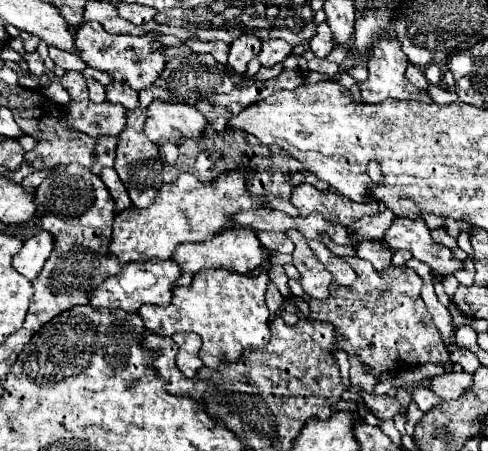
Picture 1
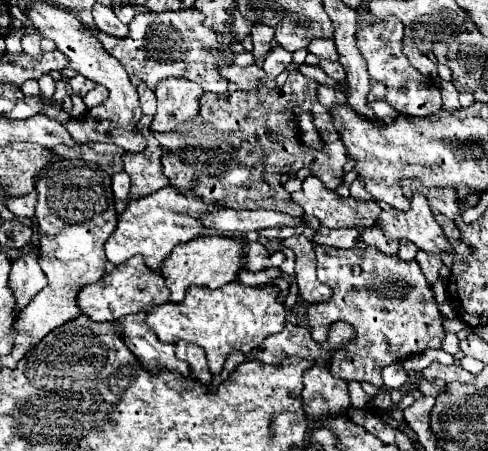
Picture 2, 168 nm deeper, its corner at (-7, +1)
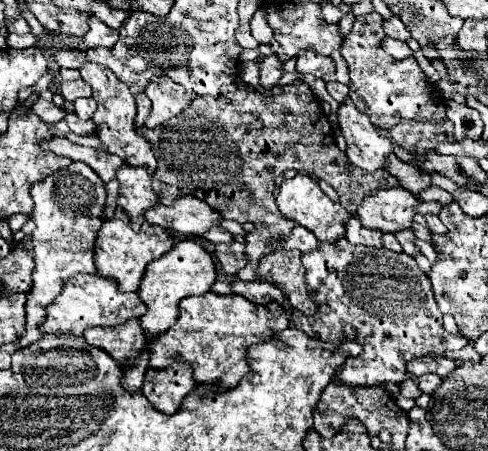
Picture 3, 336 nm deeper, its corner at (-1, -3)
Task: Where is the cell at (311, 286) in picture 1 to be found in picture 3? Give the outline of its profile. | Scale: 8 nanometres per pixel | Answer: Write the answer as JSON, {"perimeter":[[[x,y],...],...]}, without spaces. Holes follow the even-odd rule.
{"perimeter":[[[278,250],[278,252],[266,254],[260,260],[256,274],[260,278],[270,274],[272,280],[284,290],[292,308],[300,310],[302,314],[310,316],[318,310],[318,306],[308,296],[308,290],[304,284],[304,266],[300,262],[298,250]]]}

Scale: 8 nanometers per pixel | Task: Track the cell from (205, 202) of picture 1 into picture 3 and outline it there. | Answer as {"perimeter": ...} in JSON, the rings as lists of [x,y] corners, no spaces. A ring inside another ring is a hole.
{"perimeter":[[[116,208],[114,216],[110,220],[104,220],[100,230],[96,232],[96,244],[94,244],[94,264],[96,274],[102,278],[110,278],[118,284],[120,292],[136,292],[140,286],[140,280],[144,276],[144,268],[148,262],[160,258],[174,246],[172,236],[154,224],[144,222],[140,232],[134,234],[130,228],[130,220],[122,208]]]}

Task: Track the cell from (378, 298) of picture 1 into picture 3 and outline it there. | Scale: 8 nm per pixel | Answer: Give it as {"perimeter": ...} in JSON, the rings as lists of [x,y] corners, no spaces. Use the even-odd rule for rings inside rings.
{"perimeter":[[[344,238],[330,244],[318,242],[318,248],[312,252],[302,253],[304,264],[304,278],[308,284],[308,292],[312,300],[318,304],[318,312],[314,316],[304,316],[300,312],[292,314],[292,324],[306,332],[310,338],[318,338],[322,342],[340,344],[344,338],[354,338],[362,344],[362,354],[348,358],[342,370],[338,372],[338,380],[350,386],[376,386],[386,382],[400,384],[406,378],[406,362],[436,354],[442,356],[446,350],[460,350],[468,344],[468,338],[462,334],[450,334],[442,326],[442,312],[434,300],[434,292],[430,288],[430,278],[420,270],[416,260],[408,254],[396,254],[386,248],[368,248],[368,246],[354,246]]]}

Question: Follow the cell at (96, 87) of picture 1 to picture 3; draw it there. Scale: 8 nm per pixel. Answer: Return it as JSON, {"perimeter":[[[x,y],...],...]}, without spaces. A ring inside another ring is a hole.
{"perimeter":[[[78,98],[78,100],[72,104],[72,108],[74,108],[74,112],[76,112],[78,118],[90,120],[92,114],[96,112],[96,102],[94,102],[94,98]]]}

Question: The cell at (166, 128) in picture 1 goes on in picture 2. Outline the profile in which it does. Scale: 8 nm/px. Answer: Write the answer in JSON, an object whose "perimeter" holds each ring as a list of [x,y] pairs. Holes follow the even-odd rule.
{"perimeter":[[[168,78],[162,80],[156,86],[156,98],[158,98],[158,112],[152,120],[152,132],[174,132],[180,124],[184,124],[186,120],[194,118],[200,112],[200,96],[204,94],[204,90],[184,78]]]}

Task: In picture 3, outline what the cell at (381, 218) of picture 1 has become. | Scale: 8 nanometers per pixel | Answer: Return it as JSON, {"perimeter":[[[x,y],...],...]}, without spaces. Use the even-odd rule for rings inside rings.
{"perimeter":[[[294,226],[292,232],[290,232],[290,236],[288,236],[286,240],[282,240],[280,236],[276,238],[276,240],[272,242],[272,248],[274,248],[274,250],[280,250],[280,248],[284,248],[284,250],[298,248],[300,252],[310,252],[310,250],[316,248],[316,244],[318,244],[318,240],[316,240],[316,236],[314,236],[312,232],[308,232],[308,230],[302,228],[302,226]]]}

